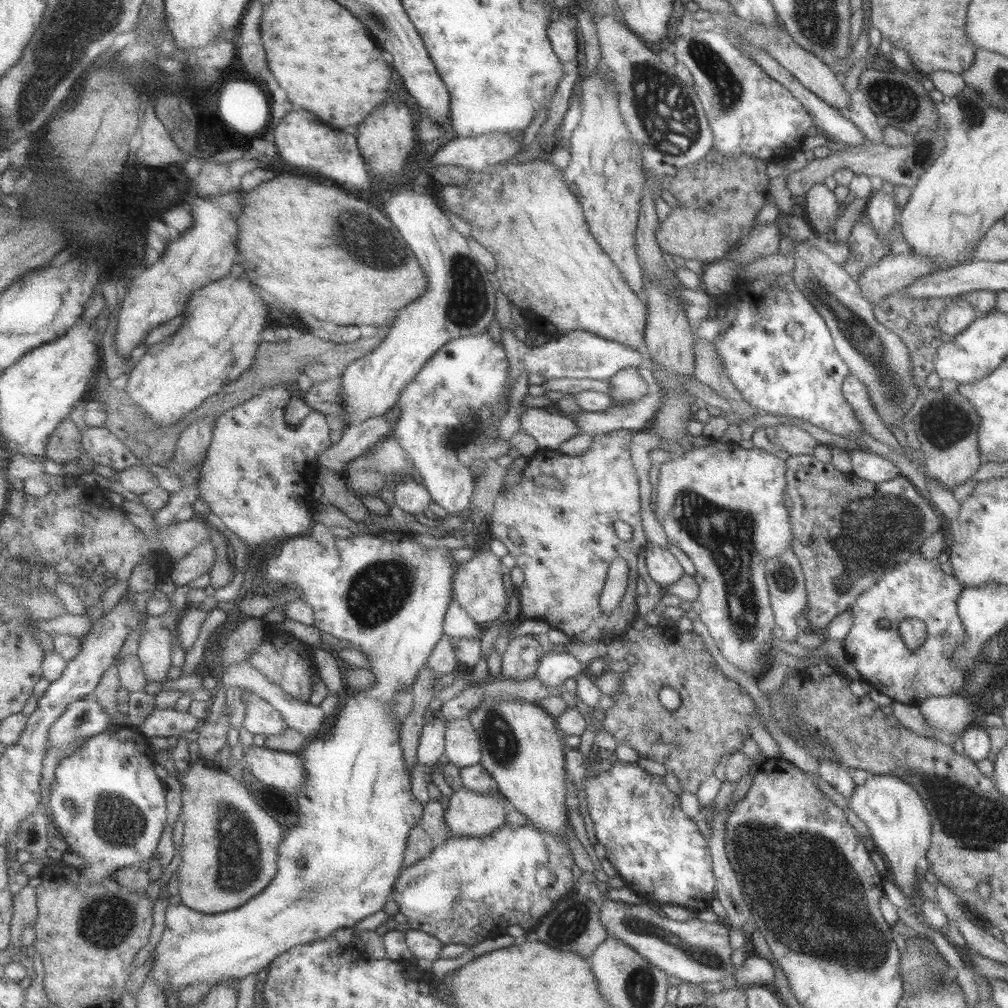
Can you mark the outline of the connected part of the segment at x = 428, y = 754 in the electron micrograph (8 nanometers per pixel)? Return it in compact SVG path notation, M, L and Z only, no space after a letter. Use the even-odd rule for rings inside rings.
M433 718L425 726L419 748L419 762L427 765L439 764L442 756L447 754L447 730L450 722Z

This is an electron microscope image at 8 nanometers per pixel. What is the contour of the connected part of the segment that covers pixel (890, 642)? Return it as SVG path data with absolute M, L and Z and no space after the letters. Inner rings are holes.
M918 550L906 562L887 569L886 574L851 606L854 622L848 639L845 640L845 652L848 661L855 667L857 677L894 701L912 706L918 706L930 697L963 694L963 685L966 682L966 671L957 668L951 660L953 652L965 637L965 625L962 624L957 609L957 600L964 588L953 575L946 575L940 569L940 564L938 560L926 560ZM904 618L919 618L926 624L927 639L917 651L910 651L898 632L899 624Z

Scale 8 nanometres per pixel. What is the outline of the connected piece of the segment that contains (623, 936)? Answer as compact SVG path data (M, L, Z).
M601 901L600 923L608 930L608 937L620 939L639 952L652 966L663 970L667 976L675 976L686 983L704 983L720 981L726 989L733 989L735 978L730 957L733 949L730 946L729 926L721 920L710 923L701 922L696 917L688 922L677 922L656 912L653 904L642 905Z

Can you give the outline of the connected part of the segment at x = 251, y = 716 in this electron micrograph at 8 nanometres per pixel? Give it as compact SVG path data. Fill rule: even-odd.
M248 691L241 698L247 705L244 728L254 735L279 735L290 728L285 714L282 714L282 711L269 700L262 698L262 695Z

